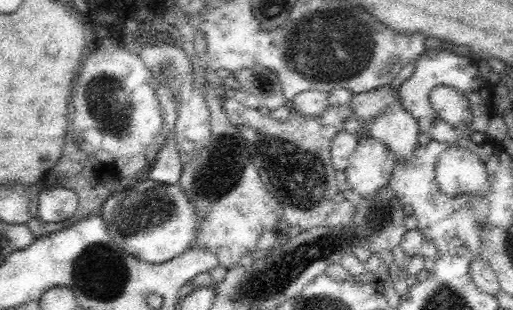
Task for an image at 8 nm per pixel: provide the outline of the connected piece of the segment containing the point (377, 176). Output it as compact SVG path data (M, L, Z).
M364 136L357 141L344 171L349 188L362 197L389 185L397 159L386 143Z

